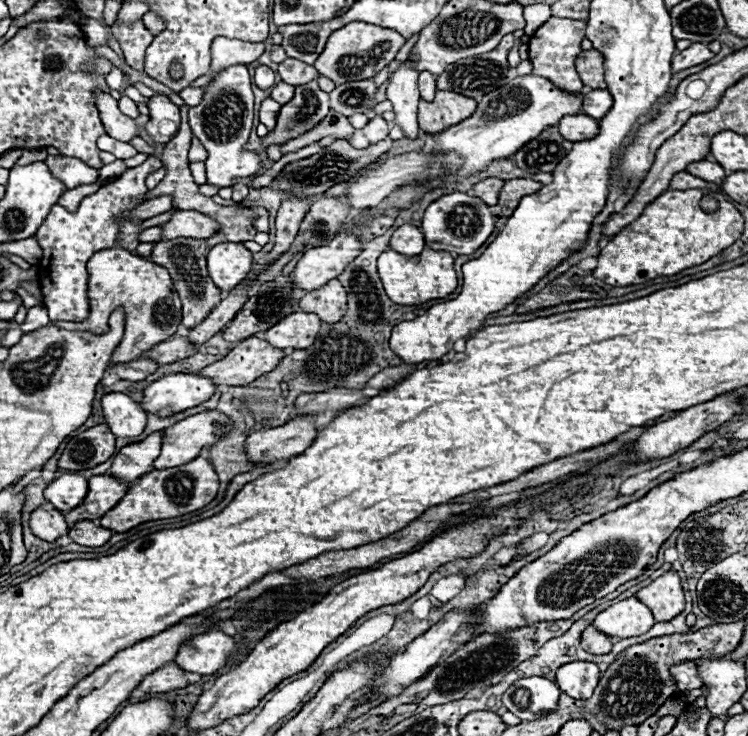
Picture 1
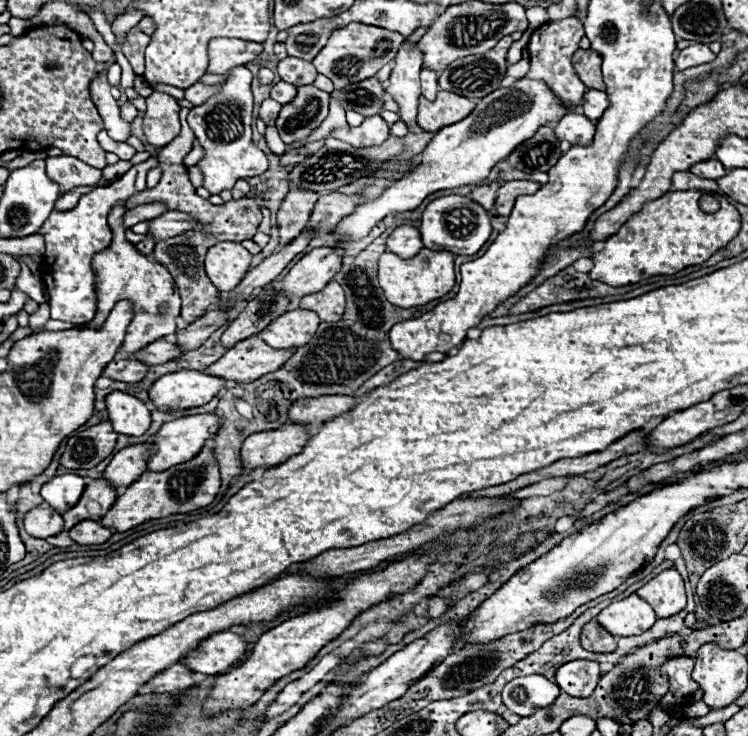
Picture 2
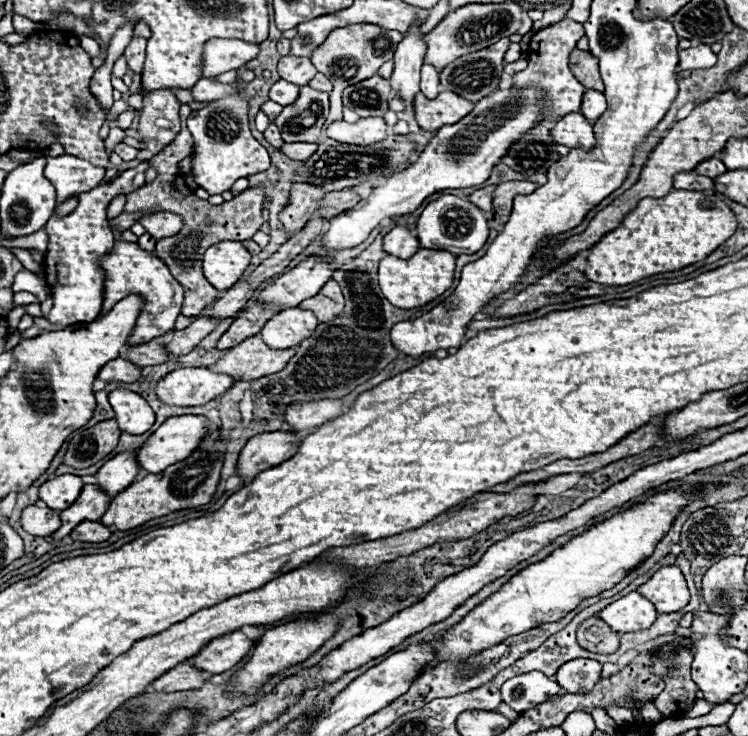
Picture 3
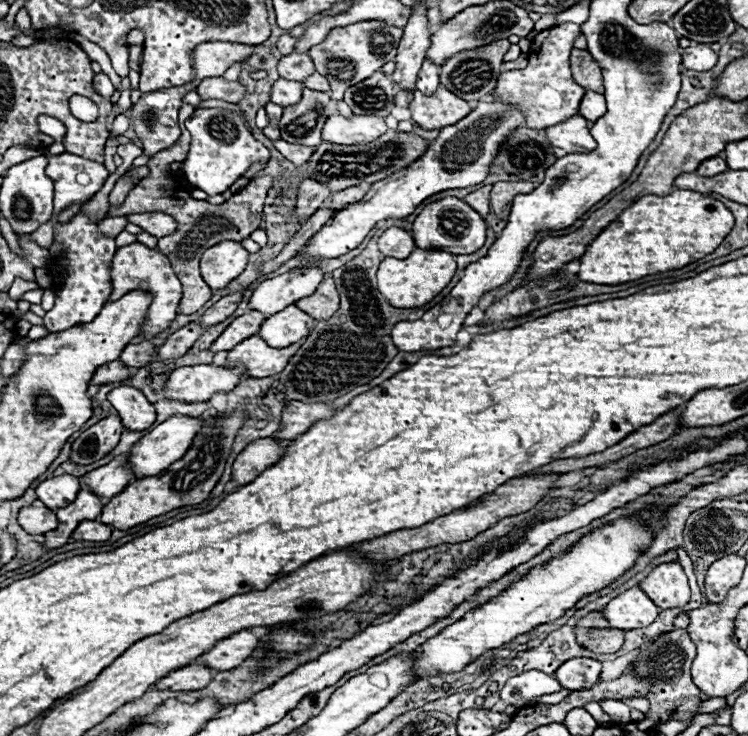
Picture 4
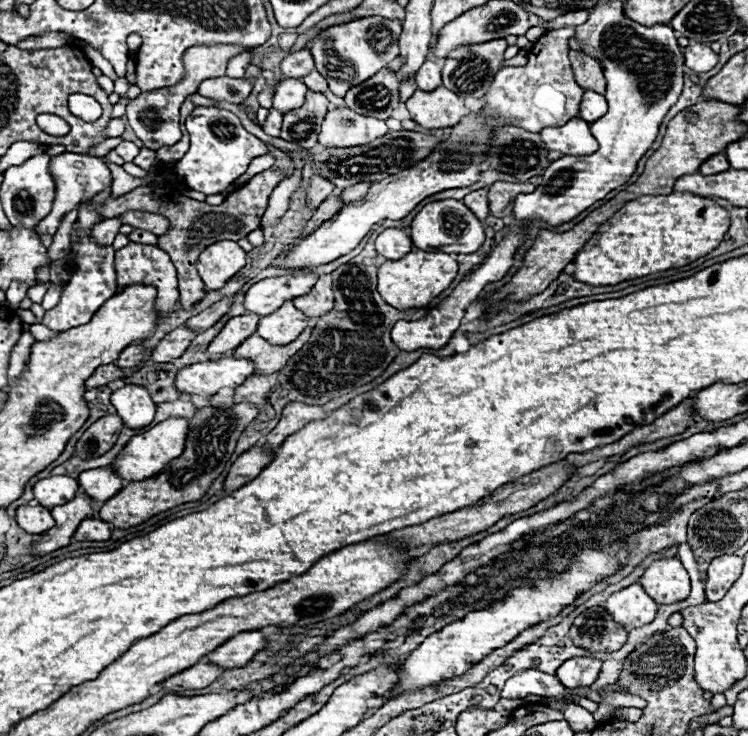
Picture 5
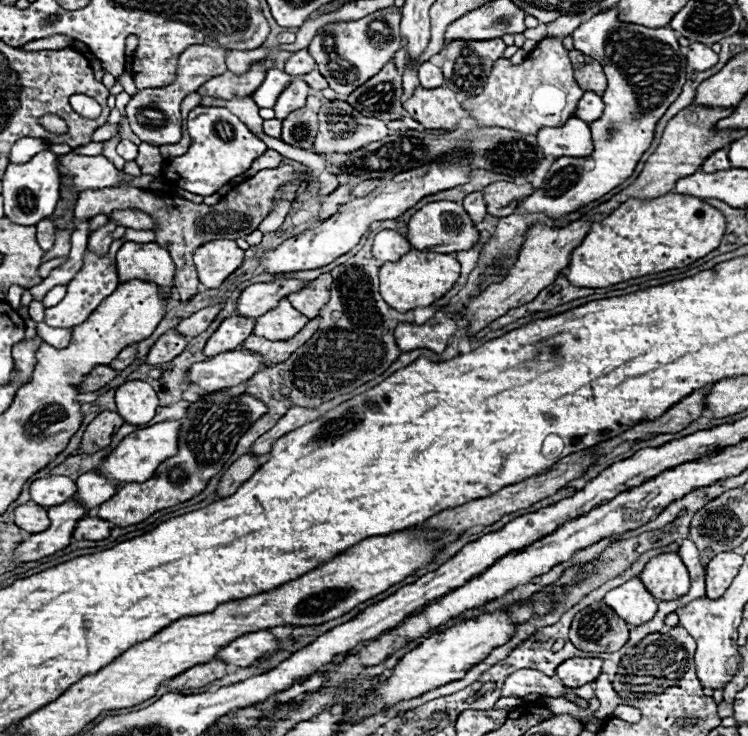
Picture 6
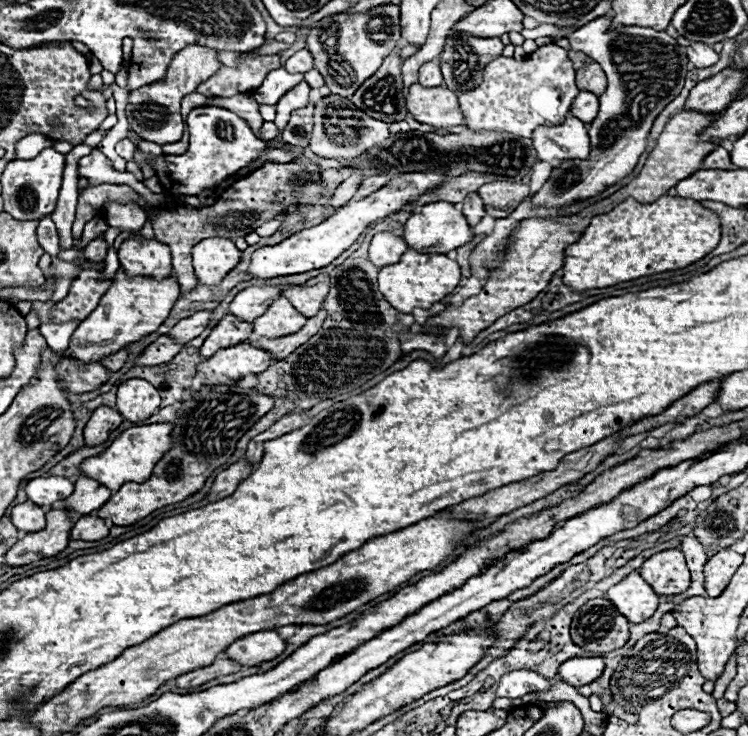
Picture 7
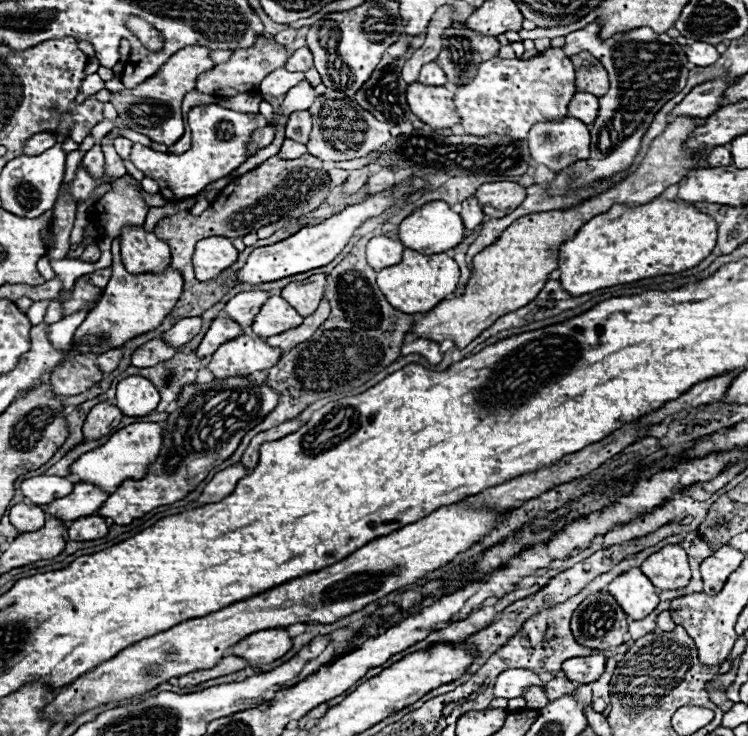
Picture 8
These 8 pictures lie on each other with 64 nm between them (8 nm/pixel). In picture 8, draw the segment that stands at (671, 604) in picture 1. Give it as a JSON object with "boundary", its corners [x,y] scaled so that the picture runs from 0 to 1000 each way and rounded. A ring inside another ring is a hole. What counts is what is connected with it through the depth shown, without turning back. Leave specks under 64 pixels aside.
{"boundary":[[[909,739],[888,742],[877,753],[866,755],[856,774],[880,802],[906,802],[922,791],[920,755]]]}

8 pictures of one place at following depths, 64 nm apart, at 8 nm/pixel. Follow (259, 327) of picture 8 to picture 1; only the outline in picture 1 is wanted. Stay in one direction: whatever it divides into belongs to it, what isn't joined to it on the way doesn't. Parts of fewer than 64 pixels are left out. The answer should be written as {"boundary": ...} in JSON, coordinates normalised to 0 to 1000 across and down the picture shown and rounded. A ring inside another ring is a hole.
{"boundary":[[[393,424],[377,432],[372,440],[353,451],[353,459],[366,473],[393,473],[404,476],[412,473],[428,448],[430,435],[414,424]]]}

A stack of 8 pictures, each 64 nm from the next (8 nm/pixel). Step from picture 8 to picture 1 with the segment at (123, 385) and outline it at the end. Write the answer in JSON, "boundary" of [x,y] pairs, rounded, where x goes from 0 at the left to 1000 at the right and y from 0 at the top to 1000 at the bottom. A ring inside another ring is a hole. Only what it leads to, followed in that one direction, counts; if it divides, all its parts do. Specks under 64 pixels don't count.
{"boundary":[[[147,533],[136,541],[136,563],[155,595],[176,595],[193,587],[195,560],[163,533]]]}

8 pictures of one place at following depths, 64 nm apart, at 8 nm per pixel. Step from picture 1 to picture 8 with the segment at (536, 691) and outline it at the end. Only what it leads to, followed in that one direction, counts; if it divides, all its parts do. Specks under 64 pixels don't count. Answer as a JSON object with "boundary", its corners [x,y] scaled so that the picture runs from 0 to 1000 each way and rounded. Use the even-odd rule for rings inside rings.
{"boundary":[[[687,908],[687,910],[676,910],[666,918],[663,932],[660,932],[660,946],[663,948],[695,948],[701,935],[709,932],[727,932],[727,927],[709,910],[701,908]]]}

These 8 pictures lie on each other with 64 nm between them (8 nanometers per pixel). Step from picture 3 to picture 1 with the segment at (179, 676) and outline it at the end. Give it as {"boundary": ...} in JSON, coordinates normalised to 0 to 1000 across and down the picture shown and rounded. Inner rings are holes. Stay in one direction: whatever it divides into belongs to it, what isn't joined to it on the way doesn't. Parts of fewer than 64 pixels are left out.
{"boundary":[[[230,899],[230,902],[222,902],[222,905],[206,910],[203,916],[198,916],[184,929],[184,938],[195,940],[195,943],[217,943],[217,940],[227,940],[235,935],[246,935],[251,929],[254,927],[246,924],[246,910],[233,908],[233,899]]]}

